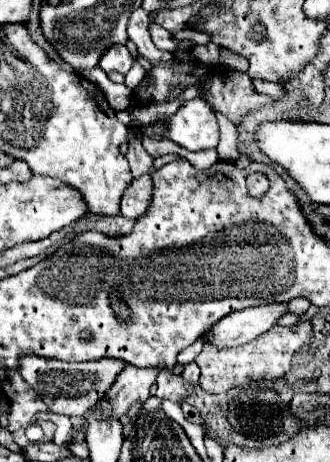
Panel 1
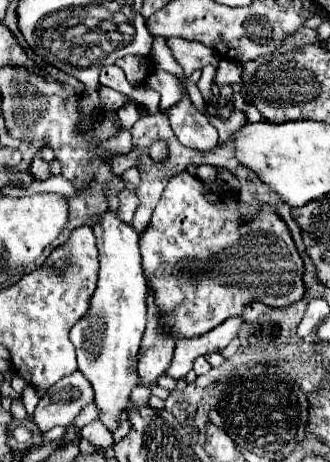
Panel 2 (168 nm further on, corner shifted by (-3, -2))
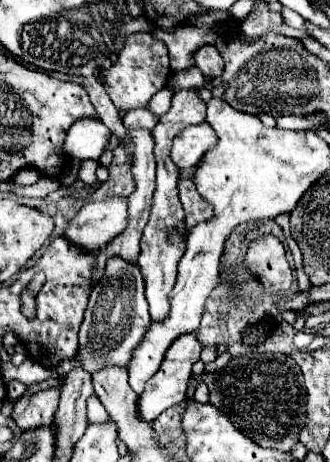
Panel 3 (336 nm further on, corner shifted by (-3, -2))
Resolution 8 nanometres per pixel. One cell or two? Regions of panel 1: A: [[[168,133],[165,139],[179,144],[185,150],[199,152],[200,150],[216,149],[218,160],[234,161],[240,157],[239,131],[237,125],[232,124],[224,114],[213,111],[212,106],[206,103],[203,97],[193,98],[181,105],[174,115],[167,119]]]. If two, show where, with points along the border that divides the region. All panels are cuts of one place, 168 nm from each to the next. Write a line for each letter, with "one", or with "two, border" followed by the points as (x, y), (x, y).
A: two, border (216, 113), (215, 119), (218, 125), (219, 140), (215, 148)

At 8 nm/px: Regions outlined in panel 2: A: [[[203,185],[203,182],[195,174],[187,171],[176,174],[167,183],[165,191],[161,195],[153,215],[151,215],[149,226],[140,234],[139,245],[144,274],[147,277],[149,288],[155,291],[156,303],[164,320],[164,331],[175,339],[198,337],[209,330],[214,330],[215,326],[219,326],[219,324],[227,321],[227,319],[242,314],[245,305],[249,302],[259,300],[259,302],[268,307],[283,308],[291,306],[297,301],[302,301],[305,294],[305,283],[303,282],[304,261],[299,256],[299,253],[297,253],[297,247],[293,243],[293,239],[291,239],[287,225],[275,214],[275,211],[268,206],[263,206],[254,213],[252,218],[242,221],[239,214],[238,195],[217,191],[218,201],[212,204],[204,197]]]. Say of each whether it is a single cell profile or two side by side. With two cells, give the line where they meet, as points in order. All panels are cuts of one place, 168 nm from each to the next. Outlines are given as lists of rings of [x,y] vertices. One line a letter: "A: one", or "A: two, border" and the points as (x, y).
A: one

